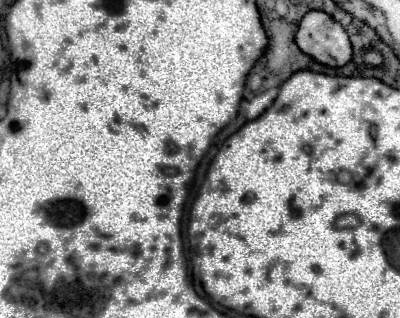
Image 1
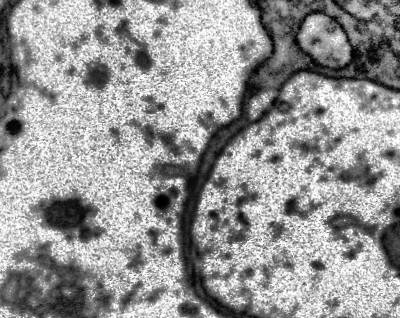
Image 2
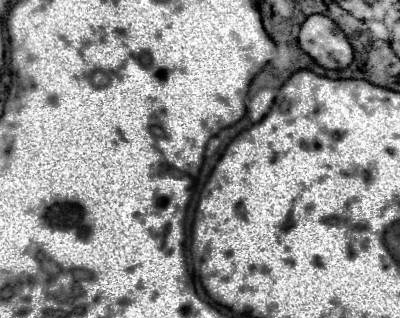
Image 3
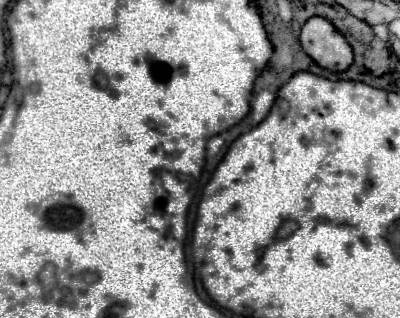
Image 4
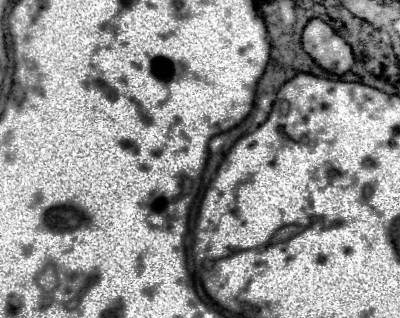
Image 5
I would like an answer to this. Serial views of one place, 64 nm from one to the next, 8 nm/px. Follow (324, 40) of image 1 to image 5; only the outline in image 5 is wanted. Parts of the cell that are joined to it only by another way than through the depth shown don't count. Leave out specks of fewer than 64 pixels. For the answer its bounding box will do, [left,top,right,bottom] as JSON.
[302,18,354,74]

